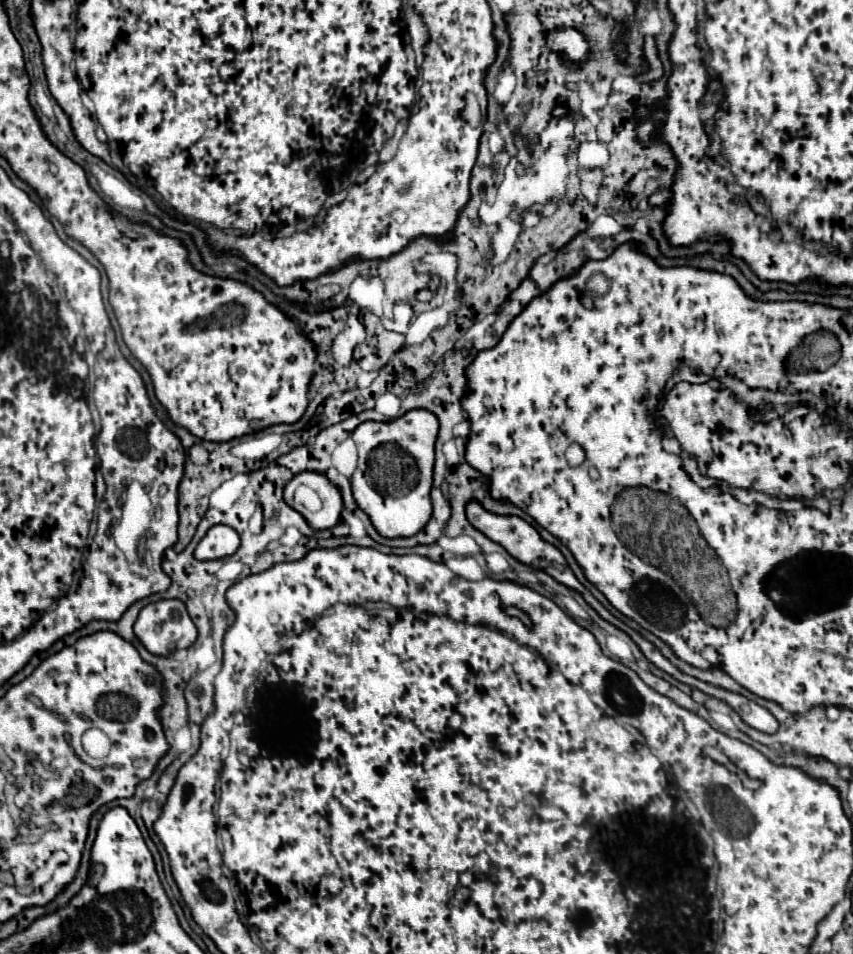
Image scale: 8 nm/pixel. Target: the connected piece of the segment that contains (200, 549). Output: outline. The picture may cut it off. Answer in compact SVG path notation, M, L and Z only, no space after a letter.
M217 524L209 528L209 532L203 536L203 540L195 548L197 560L217 560L227 558L235 554L239 548L239 534L225 524Z

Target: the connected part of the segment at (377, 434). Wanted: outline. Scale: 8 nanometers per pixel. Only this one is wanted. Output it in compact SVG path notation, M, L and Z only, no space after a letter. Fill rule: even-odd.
M409 410L391 422L363 422L351 434L359 450L359 464L351 482L353 498L357 506L371 518L373 526L381 536L387 538L415 536L429 522L433 514L429 492L433 484L437 430L439 430L439 420L435 414L431 414L429 410Z

